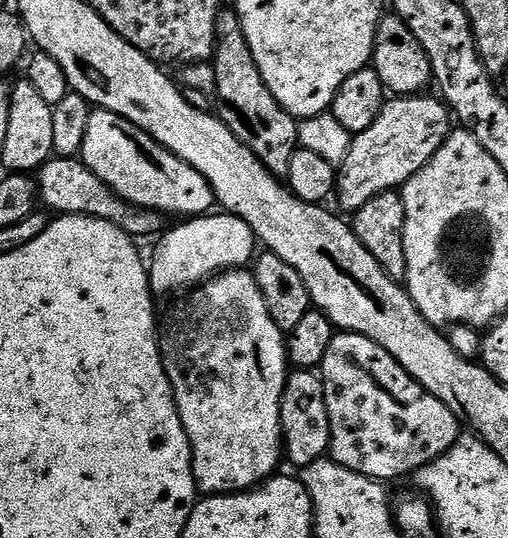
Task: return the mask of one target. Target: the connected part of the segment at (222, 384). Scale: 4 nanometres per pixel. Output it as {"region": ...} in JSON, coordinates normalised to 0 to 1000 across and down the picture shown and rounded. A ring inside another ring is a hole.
{"region":[[[490,498],[449,500],[431,507],[396,530],[372,539],[364,548],[352,550],[350,559],[327,582],[327,599],[315,604],[315,639],[319,643],[319,673],[323,690],[331,697],[331,712],[339,719],[339,734],[346,742],[346,757],[354,779],[362,786],[362,801],[374,818],[374,844],[382,862],[382,896],[392,911],[406,920],[435,920],[439,916],[480,916],[510,898],[531,892],[541,885],[547,855],[559,849],[555,823],[555,736],[567,699],[567,651],[563,626],[543,600],[535,600],[535,586],[528,586],[528,563],[520,563],[520,548],[504,526],[498,506]]]}

